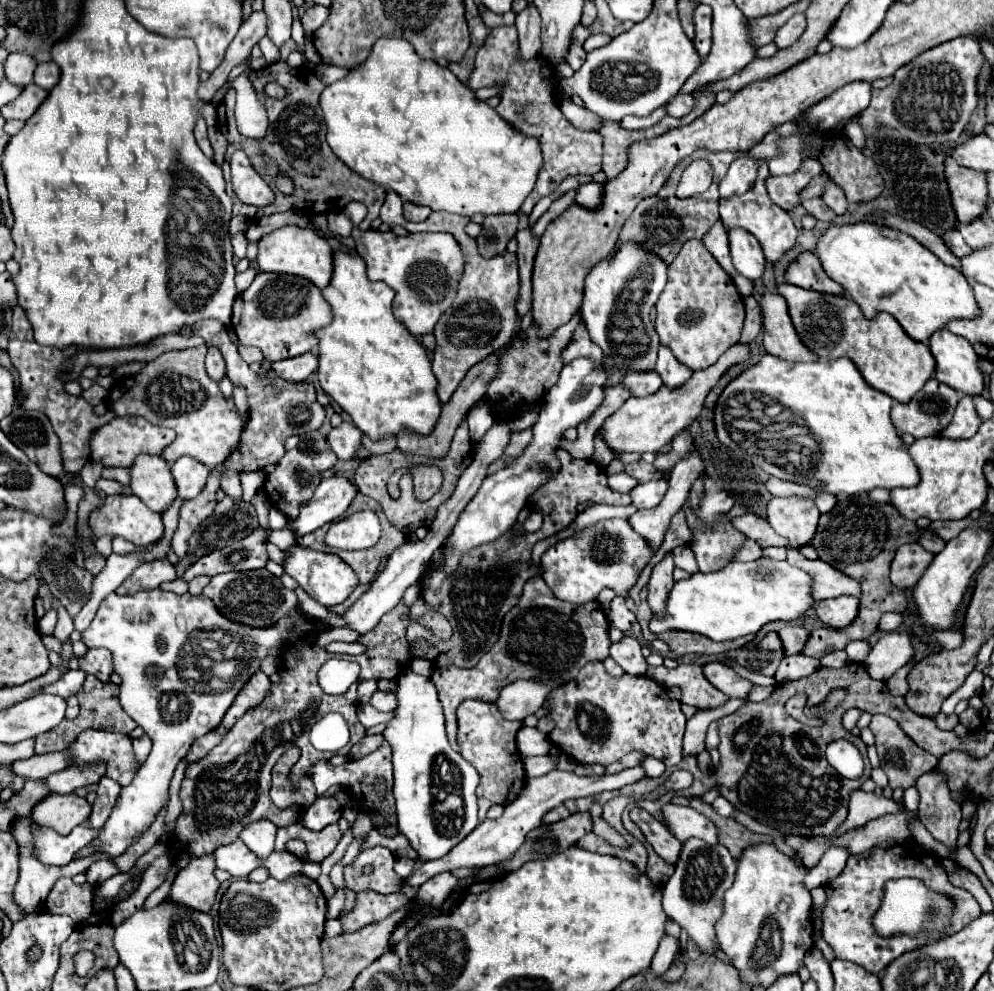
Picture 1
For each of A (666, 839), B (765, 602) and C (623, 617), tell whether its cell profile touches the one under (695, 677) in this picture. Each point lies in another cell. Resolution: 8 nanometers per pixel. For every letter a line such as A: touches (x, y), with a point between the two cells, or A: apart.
A: apart
B: apart
C: apart

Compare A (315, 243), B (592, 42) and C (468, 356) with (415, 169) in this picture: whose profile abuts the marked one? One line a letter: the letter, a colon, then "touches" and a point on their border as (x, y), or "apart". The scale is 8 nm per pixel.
A: apart
B: apart
C: touches (452, 213)

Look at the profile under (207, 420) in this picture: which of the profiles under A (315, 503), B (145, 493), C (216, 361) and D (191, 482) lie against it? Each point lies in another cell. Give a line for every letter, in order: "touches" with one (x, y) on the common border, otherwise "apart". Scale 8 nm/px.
A: apart
B: touches (165, 459)
C: touches (205, 367)
D: touches (193, 458)

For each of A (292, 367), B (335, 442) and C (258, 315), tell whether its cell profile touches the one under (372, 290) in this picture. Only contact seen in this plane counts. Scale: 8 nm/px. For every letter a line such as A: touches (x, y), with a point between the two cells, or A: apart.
A: touches (318, 363)
B: touches (357, 428)
C: touches (325, 325)

